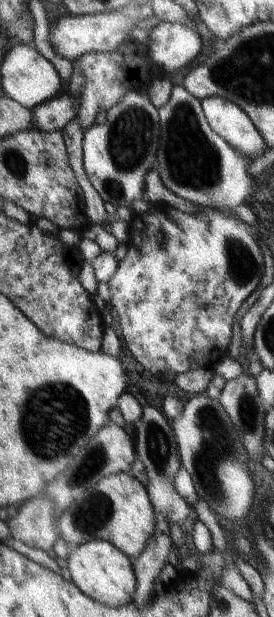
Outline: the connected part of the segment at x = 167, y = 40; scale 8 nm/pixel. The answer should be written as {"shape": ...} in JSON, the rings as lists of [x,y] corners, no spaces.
{"shape":[[[160,22],[152,27],[148,41],[149,58],[168,73],[188,66],[202,49],[199,30],[194,23],[187,27],[178,23]]]}

